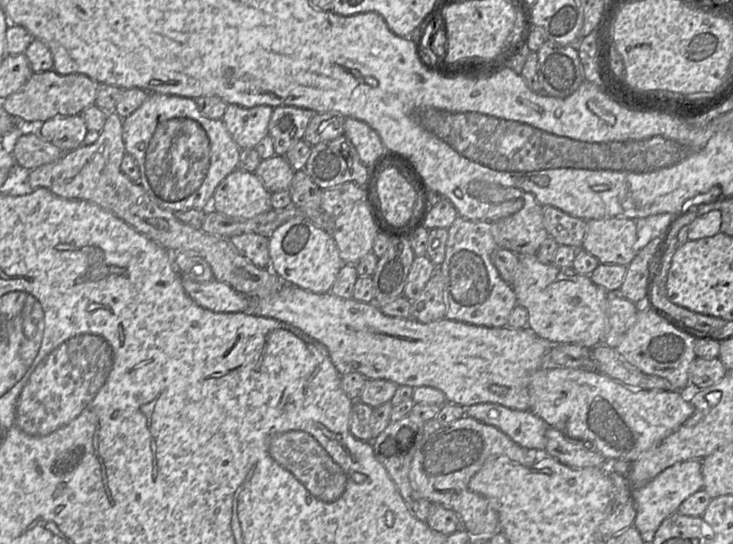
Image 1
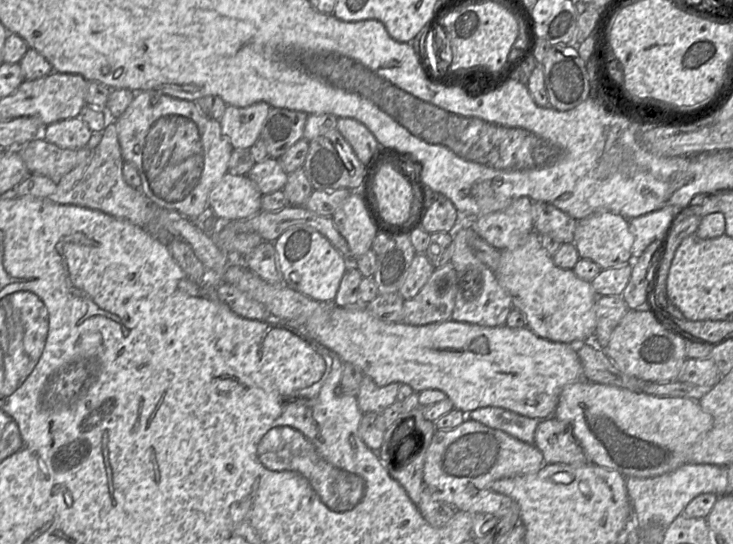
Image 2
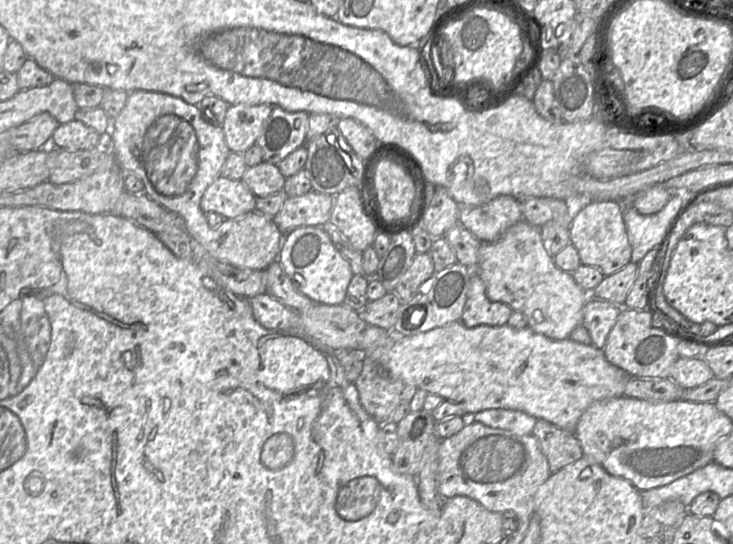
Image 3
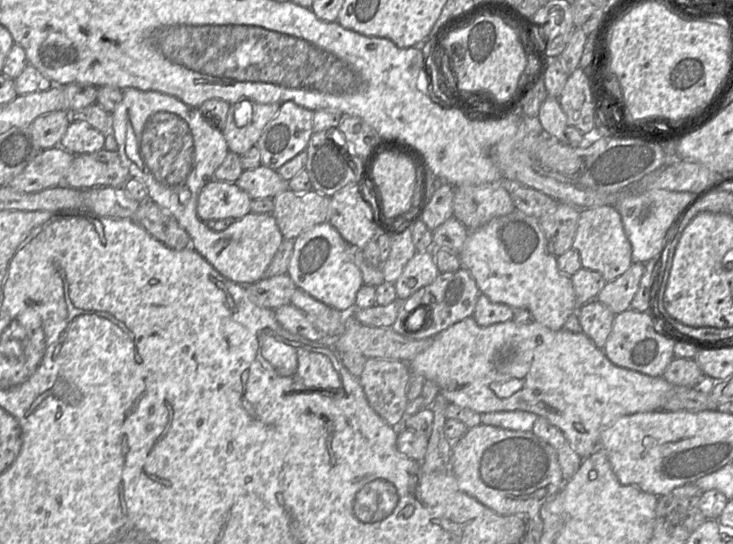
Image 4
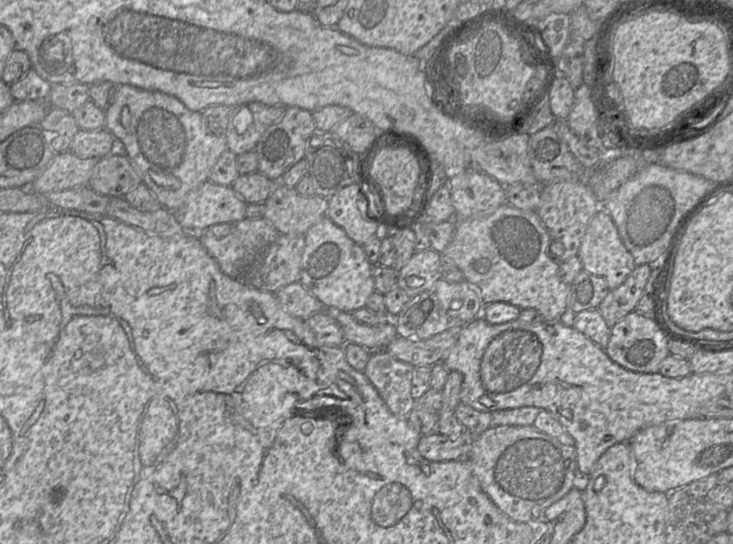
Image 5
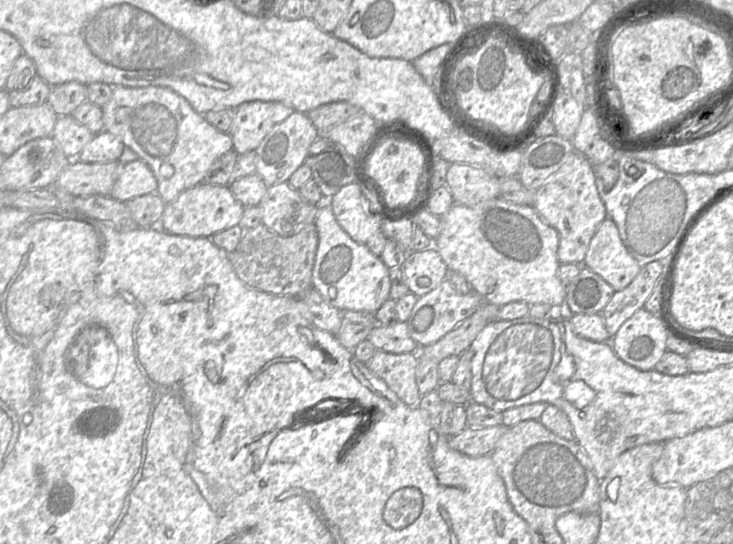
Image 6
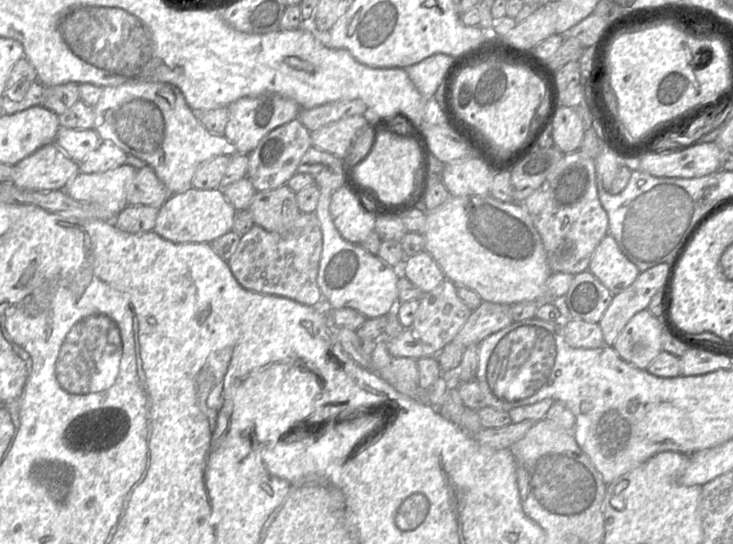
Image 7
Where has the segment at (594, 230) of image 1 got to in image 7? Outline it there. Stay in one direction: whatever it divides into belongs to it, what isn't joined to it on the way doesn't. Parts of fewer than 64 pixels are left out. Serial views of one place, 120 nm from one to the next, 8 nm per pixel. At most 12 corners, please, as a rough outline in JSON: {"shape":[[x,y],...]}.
{"shape":[[608,233],[588,270],[613,294],[640,271]]}

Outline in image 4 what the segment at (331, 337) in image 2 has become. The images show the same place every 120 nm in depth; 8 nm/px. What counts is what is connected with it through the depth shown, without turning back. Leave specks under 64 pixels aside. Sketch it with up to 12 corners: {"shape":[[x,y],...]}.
{"shape":[[467,317],[408,363],[479,414],[527,411],[585,459],[674,385],[590,338]]}

